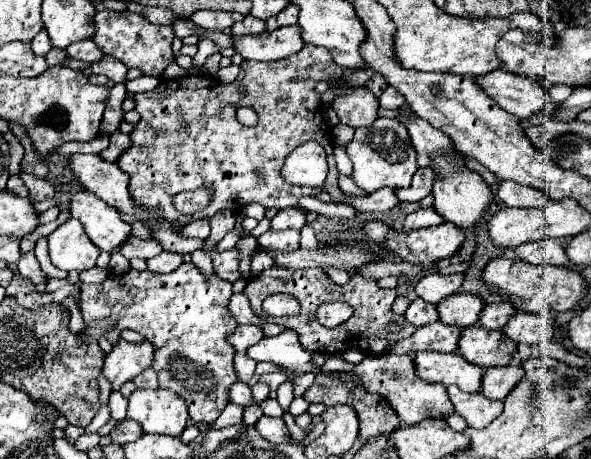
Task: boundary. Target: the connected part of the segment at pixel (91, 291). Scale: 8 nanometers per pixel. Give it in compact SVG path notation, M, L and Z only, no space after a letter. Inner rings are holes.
M185 262L181 264L181 268L169 274L153 274L149 270L145 272L133 270L133 276L109 274L109 278L101 284L81 286L79 312L83 316L85 330L79 334L79 337L99 340L104 336L110 344L114 345L124 330L135 330L143 334L153 344L153 348L157 348L157 352L161 352L163 356L163 366L157 370L159 386L187 400L187 408L193 422L211 424L229 402L227 388L233 382L237 382L237 376L233 372L235 348L225 340L225 336L233 332L237 326L235 318L227 310L227 302L231 294L233 290L229 282L221 280L217 274L205 276L193 262Z

